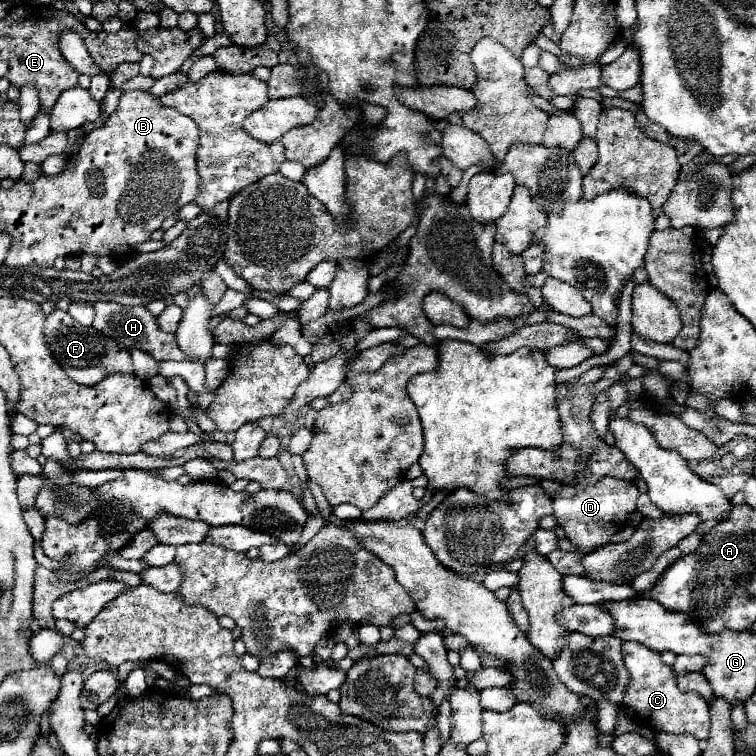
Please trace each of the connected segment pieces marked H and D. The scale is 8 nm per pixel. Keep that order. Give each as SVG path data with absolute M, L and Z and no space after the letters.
M99 301L95 307L95 321L93 327L101 331L103 335L115 339L115 343L127 351L141 349L155 357L157 361L185 361L185 355L181 355L181 349L177 345L175 335L165 333L159 329L157 317L153 317L145 307L125 307L113 301Z
M601 479L595 487L569 487L563 485L553 495L553 515L559 523L559 527L565 531L565 537L573 543L575 551L562 551L557 549L547 557L551 565L563 573L563 575L585 575L582 557L595 551L601 545L611 543L611 537L621 531L621 527L627 523L629 515L637 509L637 497L639 491L635 483L625 483L621 479Z

